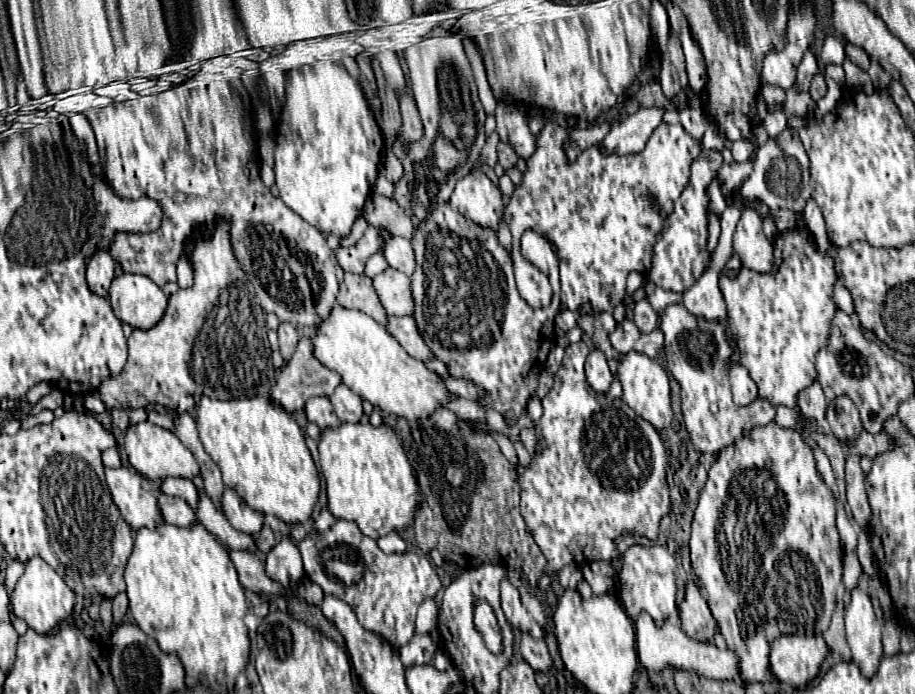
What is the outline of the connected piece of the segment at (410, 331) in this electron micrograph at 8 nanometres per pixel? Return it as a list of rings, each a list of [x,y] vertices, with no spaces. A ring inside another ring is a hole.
[[[388,317],[386,331],[406,349],[414,359],[426,361],[430,359],[430,349],[426,349],[422,337],[418,337],[418,329],[412,317]]]

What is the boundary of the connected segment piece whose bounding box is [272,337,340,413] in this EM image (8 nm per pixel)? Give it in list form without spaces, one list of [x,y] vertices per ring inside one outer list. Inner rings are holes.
[[[302,337],[298,347],[296,347],[296,353],[292,355],[292,359],[282,367],[280,371],[280,377],[272,389],[272,397],[274,401],[278,401],[286,411],[294,413],[296,409],[302,409],[304,403],[314,397],[314,395],[330,395],[336,387],[340,385],[340,377],[338,373],[322,367],[320,361],[314,359],[314,355],[310,353],[310,337]]]

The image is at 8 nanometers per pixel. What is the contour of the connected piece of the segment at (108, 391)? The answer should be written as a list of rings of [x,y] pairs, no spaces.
[[[220,219],[206,237],[192,241],[190,261],[194,271],[194,285],[170,295],[164,317],[152,329],[132,331],[128,337],[130,357],[126,367],[120,375],[108,375],[100,383],[98,393],[106,409],[138,409],[160,405],[166,411],[192,413],[196,391],[202,395],[214,393],[216,399],[242,399],[258,395],[260,381],[262,395],[270,393],[270,387],[274,385],[274,367],[266,337],[268,329],[264,325],[264,309],[258,305],[254,287],[234,255],[230,243],[230,219]]]

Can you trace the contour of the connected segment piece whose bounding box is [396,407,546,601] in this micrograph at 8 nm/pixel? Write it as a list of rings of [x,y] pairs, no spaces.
[[[440,407],[426,419],[396,419],[396,431],[400,433],[402,449],[408,457],[408,463],[418,479],[422,503],[414,513],[414,539],[418,549],[430,553],[438,549],[444,561],[456,563],[462,569],[474,569],[482,563],[496,563],[502,567],[518,567],[528,583],[536,589],[536,597],[544,601],[542,591],[538,589],[540,573],[546,565],[546,557],[536,545],[532,533],[528,531],[522,515],[520,515],[520,485],[518,475],[514,473],[508,459],[500,453],[496,441],[488,433],[470,433],[462,419],[458,419],[452,411]]]

